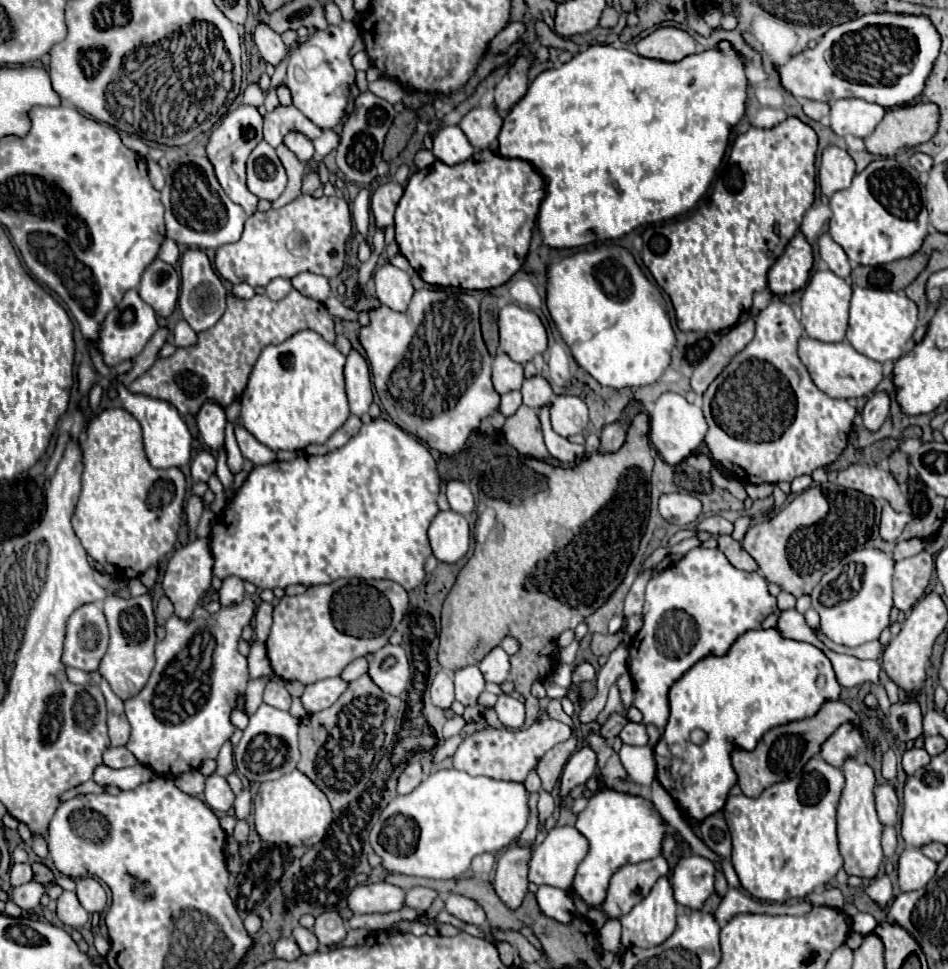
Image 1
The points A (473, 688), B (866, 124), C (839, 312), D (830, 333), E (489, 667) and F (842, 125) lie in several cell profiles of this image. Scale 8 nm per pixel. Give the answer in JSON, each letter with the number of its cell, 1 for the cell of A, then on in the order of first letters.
{"A":1,"B":2,"C":3,"D":3,"E":4,"F":2}

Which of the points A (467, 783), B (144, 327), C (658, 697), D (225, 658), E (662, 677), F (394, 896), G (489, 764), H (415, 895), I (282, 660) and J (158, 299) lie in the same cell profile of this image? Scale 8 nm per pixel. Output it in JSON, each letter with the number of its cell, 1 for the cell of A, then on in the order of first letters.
{"A":1,"B":2,"C":3,"D":4,"E":3,"F":5,"G":6,"H":7,"I":8,"J":9}

